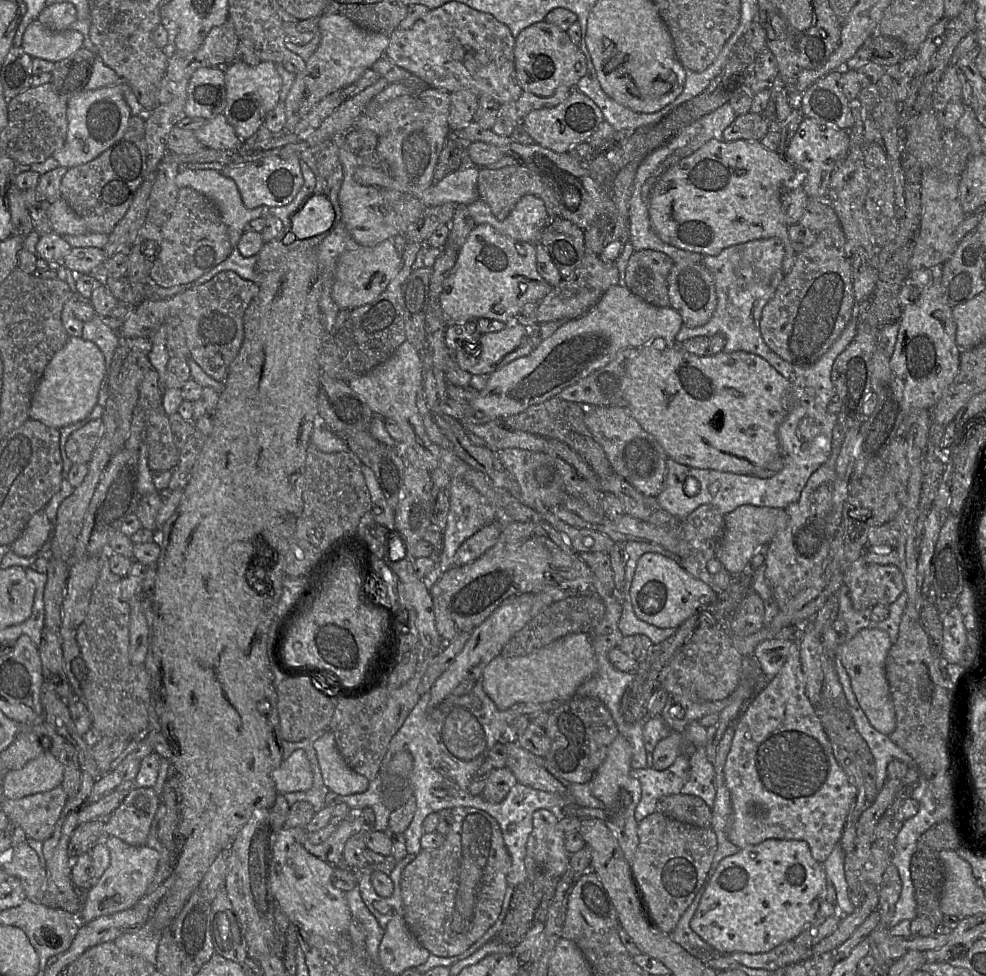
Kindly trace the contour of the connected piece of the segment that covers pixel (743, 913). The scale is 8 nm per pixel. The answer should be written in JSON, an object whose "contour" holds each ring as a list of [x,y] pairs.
{"contour":[[[768,839],[759,844],[750,845],[740,849],[736,854],[721,860],[700,900],[690,925],[699,937],[717,951],[723,953],[746,952],[750,954],[769,952],[786,941],[794,940],[811,922],[814,921],[817,916],[817,900],[825,890],[827,883],[828,879],[822,863],[819,863],[812,857],[806,842],[800,840]]]}

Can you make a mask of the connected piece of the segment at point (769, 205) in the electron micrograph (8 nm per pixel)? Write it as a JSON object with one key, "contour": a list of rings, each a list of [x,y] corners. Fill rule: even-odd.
{"contour":[[[710,140],[671,166],[655,183],[648,206],[651,226],[663,242],[704,256],[717,256],[726,248],[753,240],[780,238],[780,235],[788,234],[781,196],[784,189],[796,189],[803,181],[789,161],[764,147],[760,141]]]}

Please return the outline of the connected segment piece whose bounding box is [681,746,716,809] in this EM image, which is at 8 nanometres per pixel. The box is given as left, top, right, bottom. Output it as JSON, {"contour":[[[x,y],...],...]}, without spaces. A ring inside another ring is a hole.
{"contour":[[[696,746],[695,753],[690,756],[690,775],[681,793],[702,798],[712,809],[716,797],[715,769],[714,764],[708,760],[705,746]]]}

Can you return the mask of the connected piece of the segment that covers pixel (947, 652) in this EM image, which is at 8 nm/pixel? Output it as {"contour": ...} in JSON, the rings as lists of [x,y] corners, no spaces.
{"contour":[[[956,606],[942,618],[942,660],[946,664],[959,664],[966,648],[966,628]]]}

